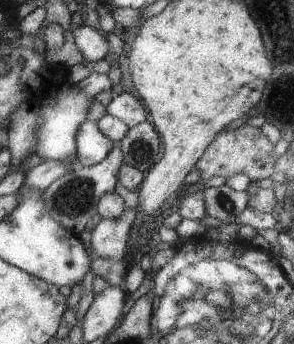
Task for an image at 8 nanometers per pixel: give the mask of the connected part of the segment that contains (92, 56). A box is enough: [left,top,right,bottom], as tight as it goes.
[71,18,108,61]

